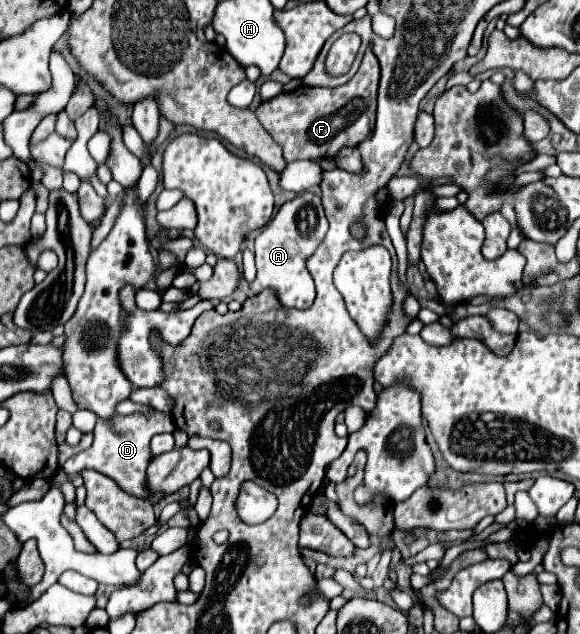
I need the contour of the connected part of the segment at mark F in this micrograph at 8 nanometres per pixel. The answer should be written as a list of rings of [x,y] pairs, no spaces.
[[[368,48],[356,76],[338,88],[298,86],[298,90],[284,92],[256,108],[260,124],[282,146],[286,162],[334,158],[346,146],[358,146],[370,138],[376,120],[376,96],[380,82],[380,66],[374,52]]]

